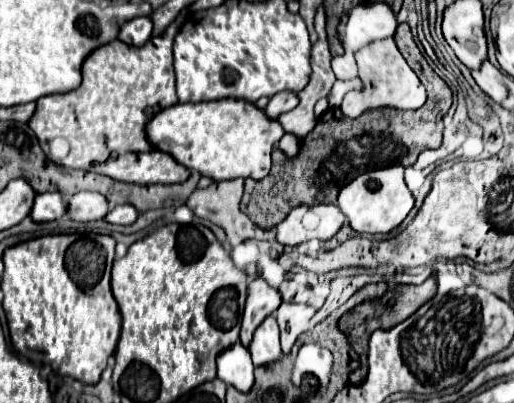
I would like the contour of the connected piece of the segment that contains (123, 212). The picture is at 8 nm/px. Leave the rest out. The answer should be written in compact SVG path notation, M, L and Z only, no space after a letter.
M117 205L107 213L107 223L113 225L131 225L137 219L137 209L133 205Z

